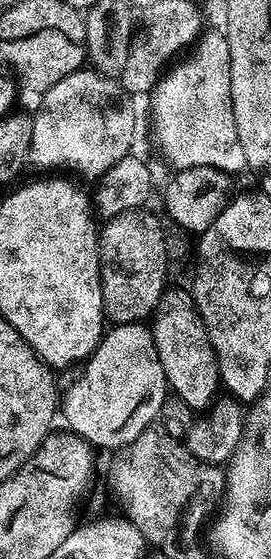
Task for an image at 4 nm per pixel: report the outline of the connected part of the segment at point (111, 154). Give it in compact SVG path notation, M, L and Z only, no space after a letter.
M80 69L69 73L69 77L61 77L61 81L57 81L57 85L53 85L48 91L42 92L41 99L43 104L39 107L39 112L33 115L33 145L29 149L30 166L40 167L43 173L71 173L67 171L76 171L79 175L84 175L90 181L97 181L109 169L113 169L113 165L117 165L117 161L121 161L125 156L132 154L135 143L135 107L132 96L124 89L115 79L110 79L101 74L100 71L94 69Z

